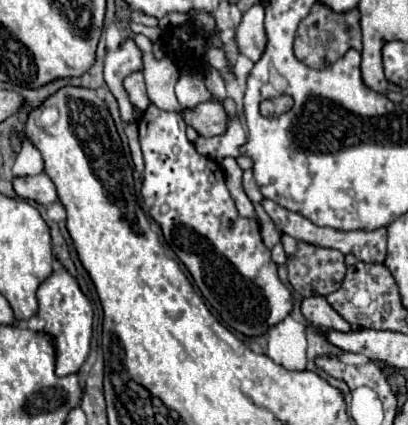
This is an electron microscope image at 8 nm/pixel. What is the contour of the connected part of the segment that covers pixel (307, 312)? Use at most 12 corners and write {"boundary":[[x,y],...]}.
{"boundary":[[325,297],[301,301],[303,317],[319,329],[351,331]]}

